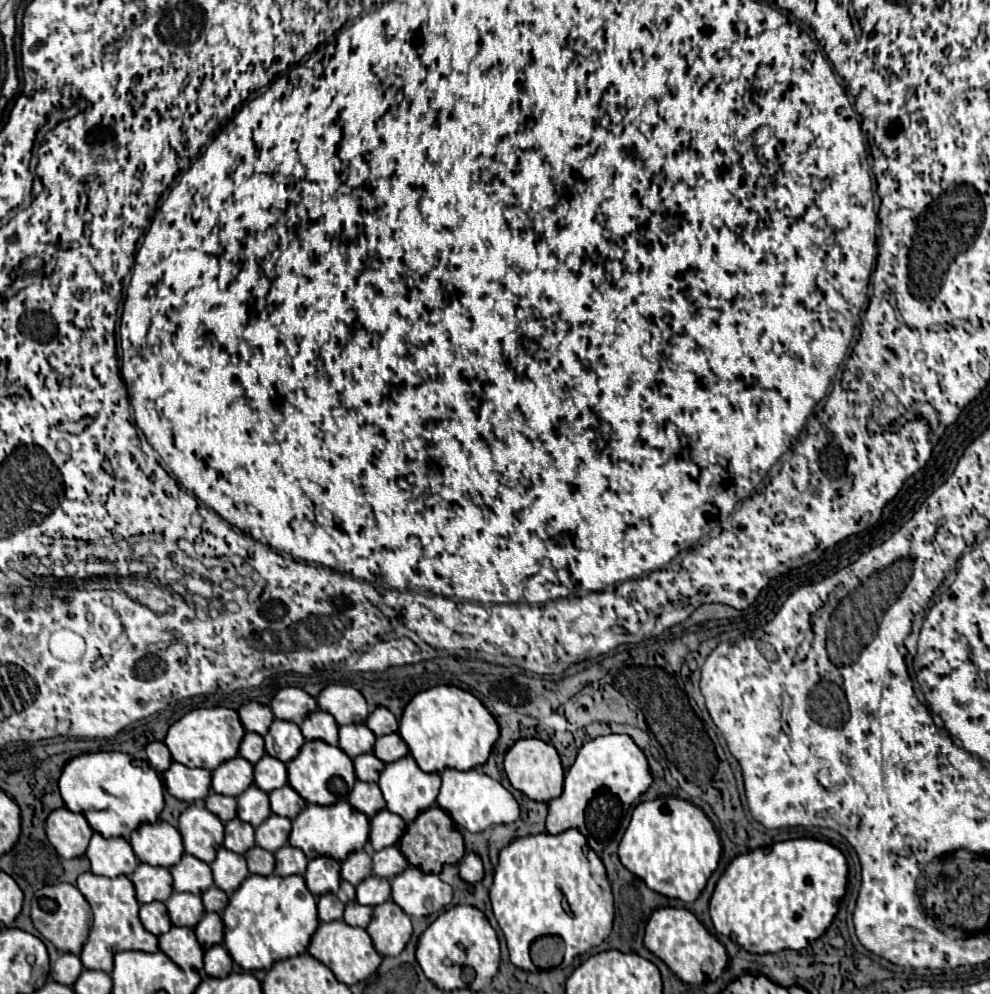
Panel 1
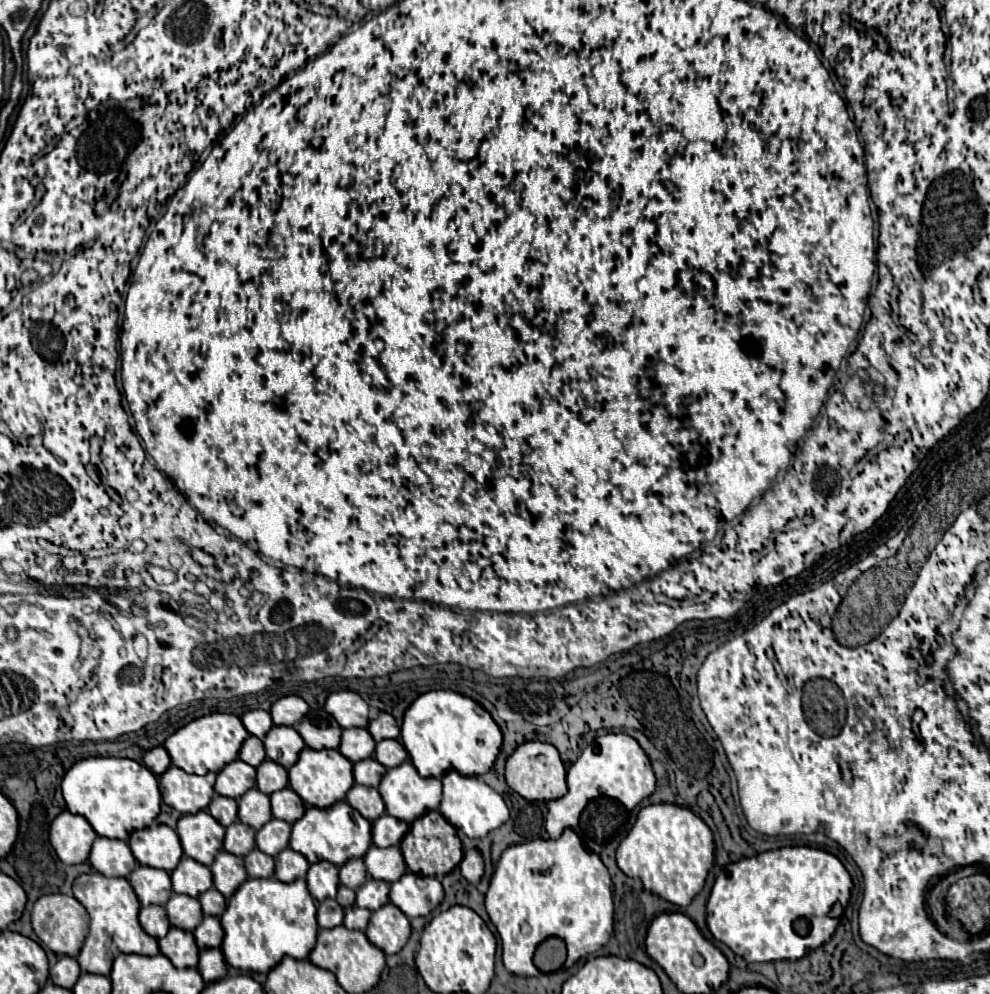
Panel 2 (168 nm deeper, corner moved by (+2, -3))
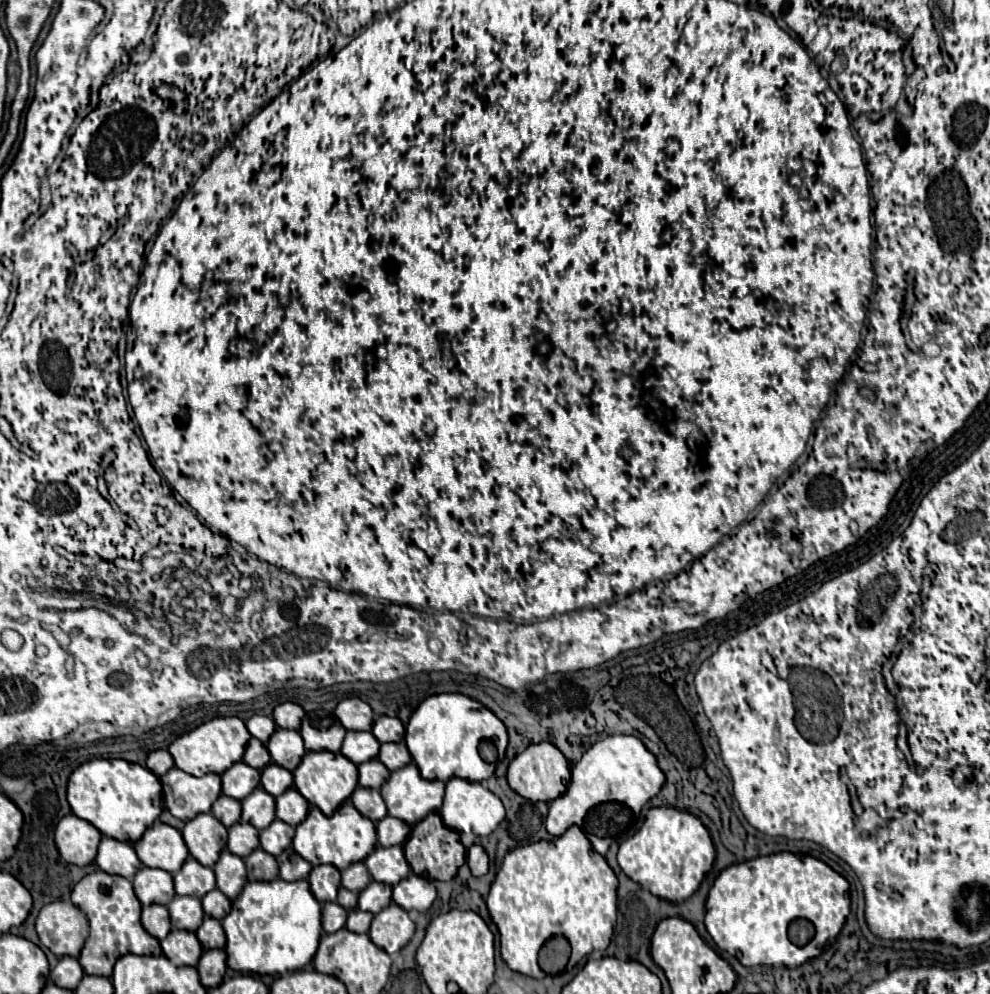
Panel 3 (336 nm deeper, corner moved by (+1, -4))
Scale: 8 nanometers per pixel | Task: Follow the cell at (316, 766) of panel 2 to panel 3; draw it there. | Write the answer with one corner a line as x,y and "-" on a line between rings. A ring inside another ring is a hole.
308,751
294,771
294,785
310,805
318,807
324,815
332,815
346,799
350,799
352,791
358,787
358,769
342,753

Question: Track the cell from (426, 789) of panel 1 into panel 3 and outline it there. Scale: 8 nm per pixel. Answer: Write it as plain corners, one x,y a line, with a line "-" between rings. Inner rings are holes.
414,763
394,771
380,789
386,799
388,815
394,815
408,825
416,825
426,815
436,813
444,799
442,781
426,781
418,775

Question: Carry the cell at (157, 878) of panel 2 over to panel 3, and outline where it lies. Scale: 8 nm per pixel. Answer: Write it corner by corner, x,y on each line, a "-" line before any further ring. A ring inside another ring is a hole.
140,867
132,883
136,897
140,899
142,905
152,905
152,903
166,905
176,895
172,875
162,869

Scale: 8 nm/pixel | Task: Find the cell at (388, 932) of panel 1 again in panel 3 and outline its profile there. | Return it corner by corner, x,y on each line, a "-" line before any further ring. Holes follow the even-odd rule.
390,903
386,909
374,915
368,935
374,941
374,945
392,955
412,939
414,921
408,917
408,913
402,907

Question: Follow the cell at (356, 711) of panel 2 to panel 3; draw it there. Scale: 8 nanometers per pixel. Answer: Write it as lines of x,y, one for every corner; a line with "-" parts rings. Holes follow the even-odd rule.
348,697
342,699
336,709
334,709
336,717
340,719
340,723
346,729
354,729
354,731
370,731
372,727
372,709
368,703
364,703
358,697

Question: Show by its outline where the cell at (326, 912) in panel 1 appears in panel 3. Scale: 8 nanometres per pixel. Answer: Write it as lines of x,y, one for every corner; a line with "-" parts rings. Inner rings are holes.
324,903
322,905
322,929
326,933
336,933
346,925
346,909
338,903

